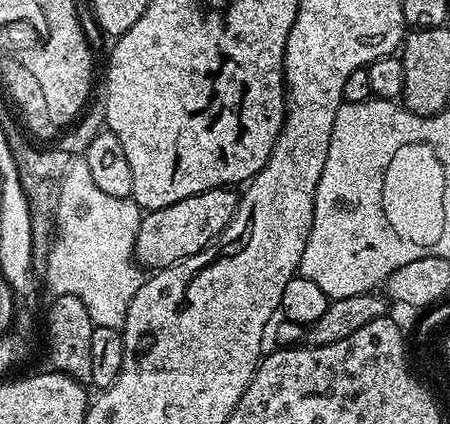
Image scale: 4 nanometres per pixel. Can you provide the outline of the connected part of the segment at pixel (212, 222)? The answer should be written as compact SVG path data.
M223 187L209 189L188 199L180 199L180 203L172 203L163 209L149 210L138 228L137 260L147 270L157 271L206 249L213 241L217 241L218 236L234 218L238 198L239 194L233 188Z

